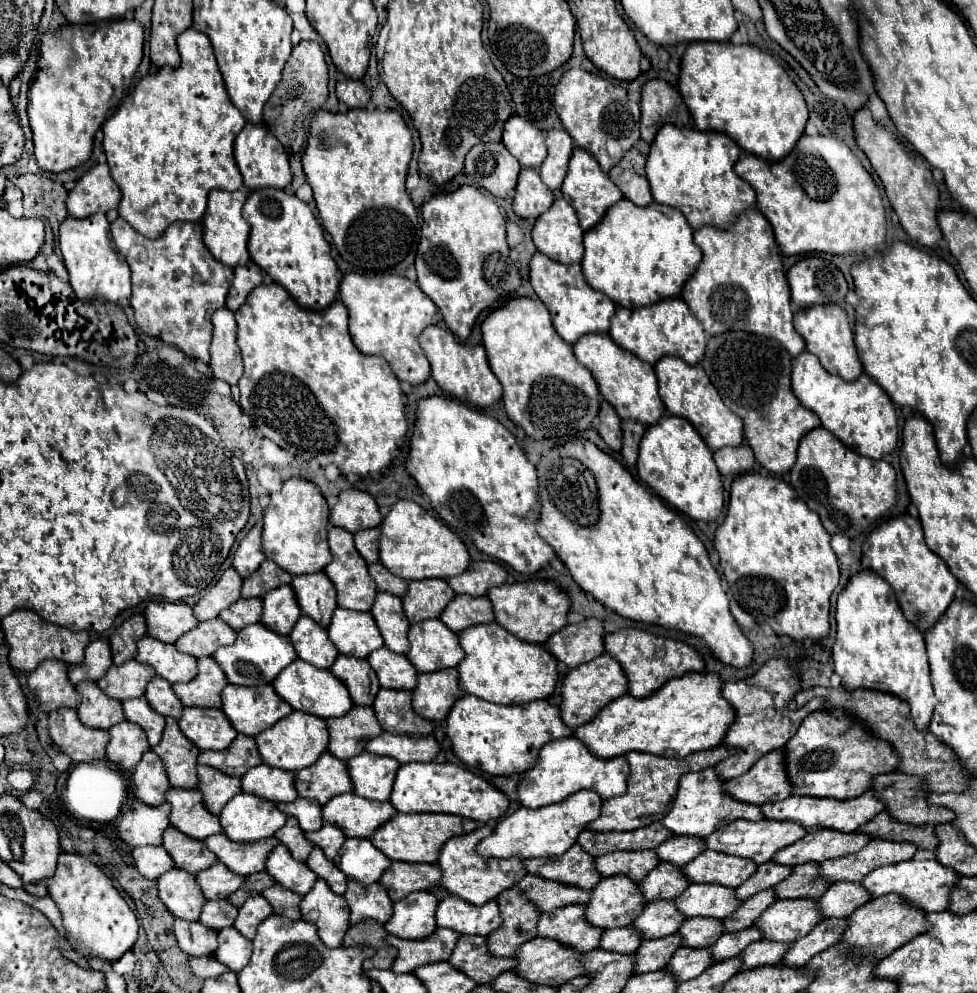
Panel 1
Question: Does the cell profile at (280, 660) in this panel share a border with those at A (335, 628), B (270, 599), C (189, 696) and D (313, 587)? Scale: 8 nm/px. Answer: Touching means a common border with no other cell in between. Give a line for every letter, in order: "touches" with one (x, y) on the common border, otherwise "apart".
A: apart
B: touches (272, 629)
C: touches (221, 669)
D: apart

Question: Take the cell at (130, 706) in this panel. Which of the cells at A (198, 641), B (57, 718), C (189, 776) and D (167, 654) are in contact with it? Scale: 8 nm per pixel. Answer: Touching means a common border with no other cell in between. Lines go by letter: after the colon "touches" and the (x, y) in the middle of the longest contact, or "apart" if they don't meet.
A: apart
B: apart
C: touches (161, 734)
D: apart

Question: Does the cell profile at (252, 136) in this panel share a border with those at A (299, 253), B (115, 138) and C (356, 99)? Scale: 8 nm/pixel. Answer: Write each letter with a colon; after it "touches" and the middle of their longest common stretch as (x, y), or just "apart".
A: touches (267, 186)
B: touches (234, 156)
C: apart

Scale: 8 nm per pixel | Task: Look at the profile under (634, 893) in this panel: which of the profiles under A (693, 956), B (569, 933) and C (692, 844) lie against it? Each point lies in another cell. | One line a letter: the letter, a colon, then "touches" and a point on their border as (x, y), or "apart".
A: apart
B: touches (590, 922)
C: apart

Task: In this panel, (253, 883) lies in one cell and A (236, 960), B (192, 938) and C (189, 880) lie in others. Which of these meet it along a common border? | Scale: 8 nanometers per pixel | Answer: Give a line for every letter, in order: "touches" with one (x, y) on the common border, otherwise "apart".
A: apart
B: apart
C: apart

